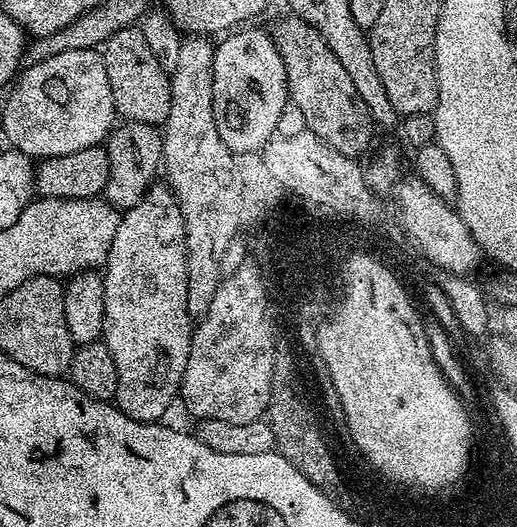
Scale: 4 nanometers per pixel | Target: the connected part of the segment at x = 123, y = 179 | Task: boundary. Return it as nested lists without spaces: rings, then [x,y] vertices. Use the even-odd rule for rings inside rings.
[[[122,121],[110,133],[105,151],[109,157],[109,175],[103,195],[105,201],[111,203],[118,212],[139,206],[149,187],[158,181],[163,166],[162,131],[151,124]]]

